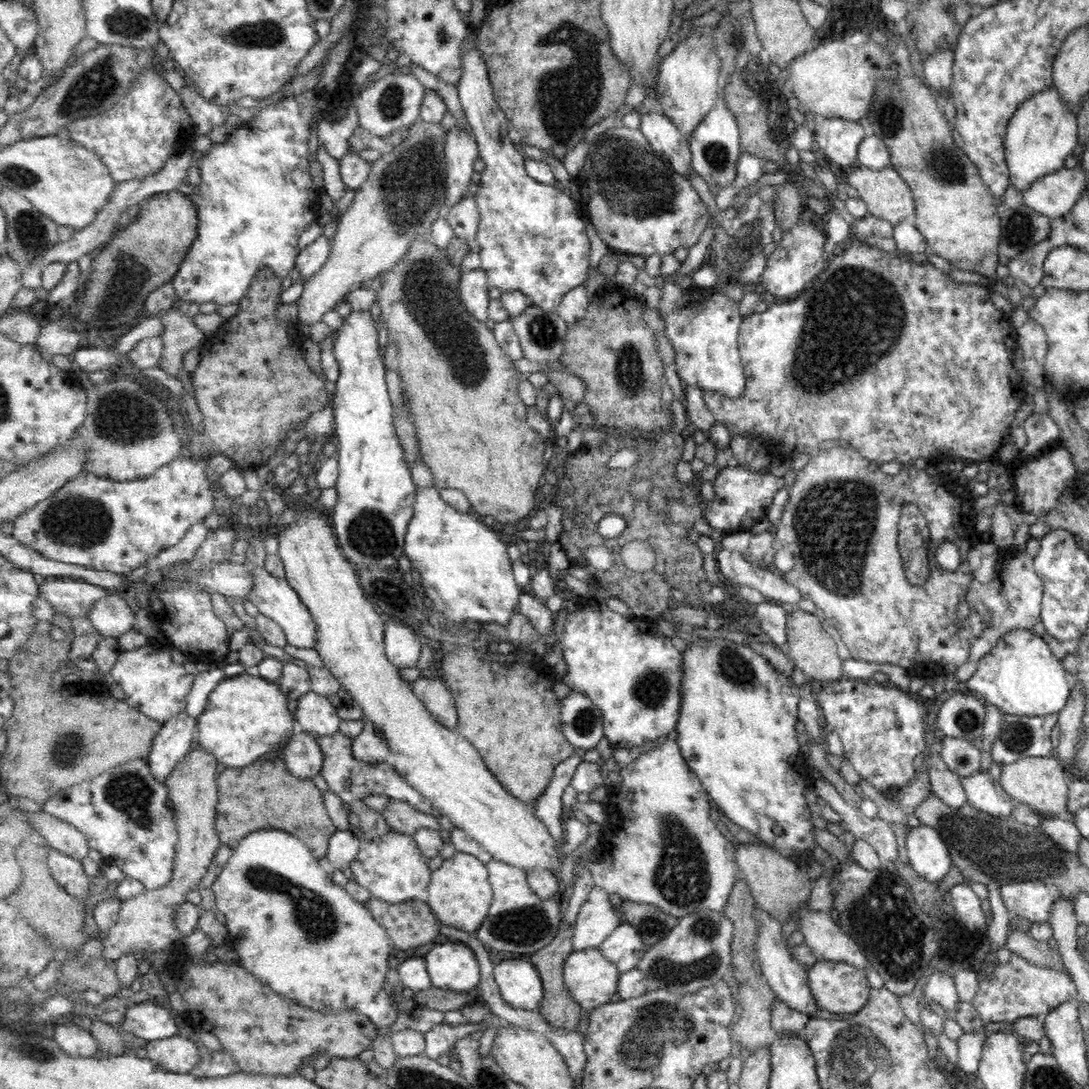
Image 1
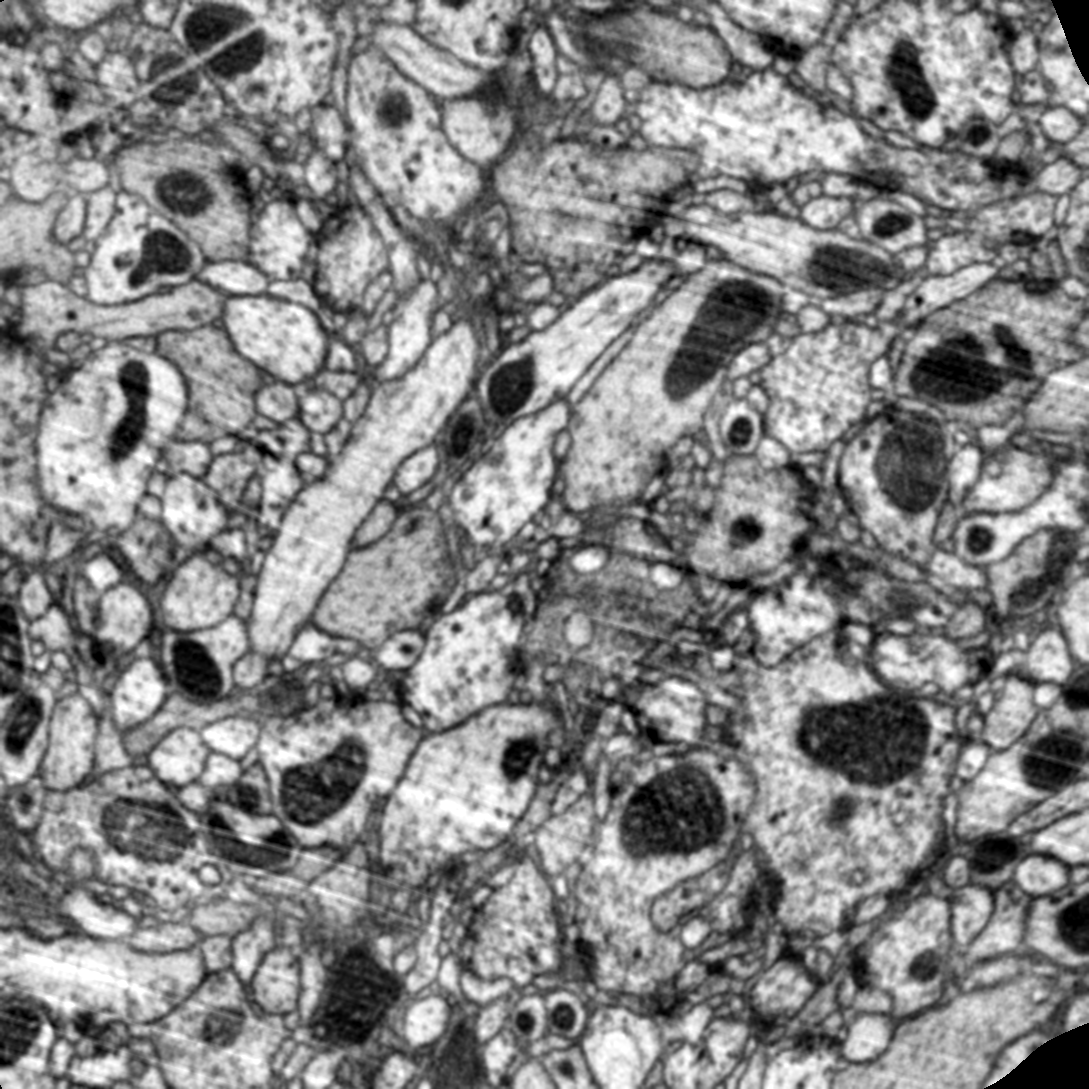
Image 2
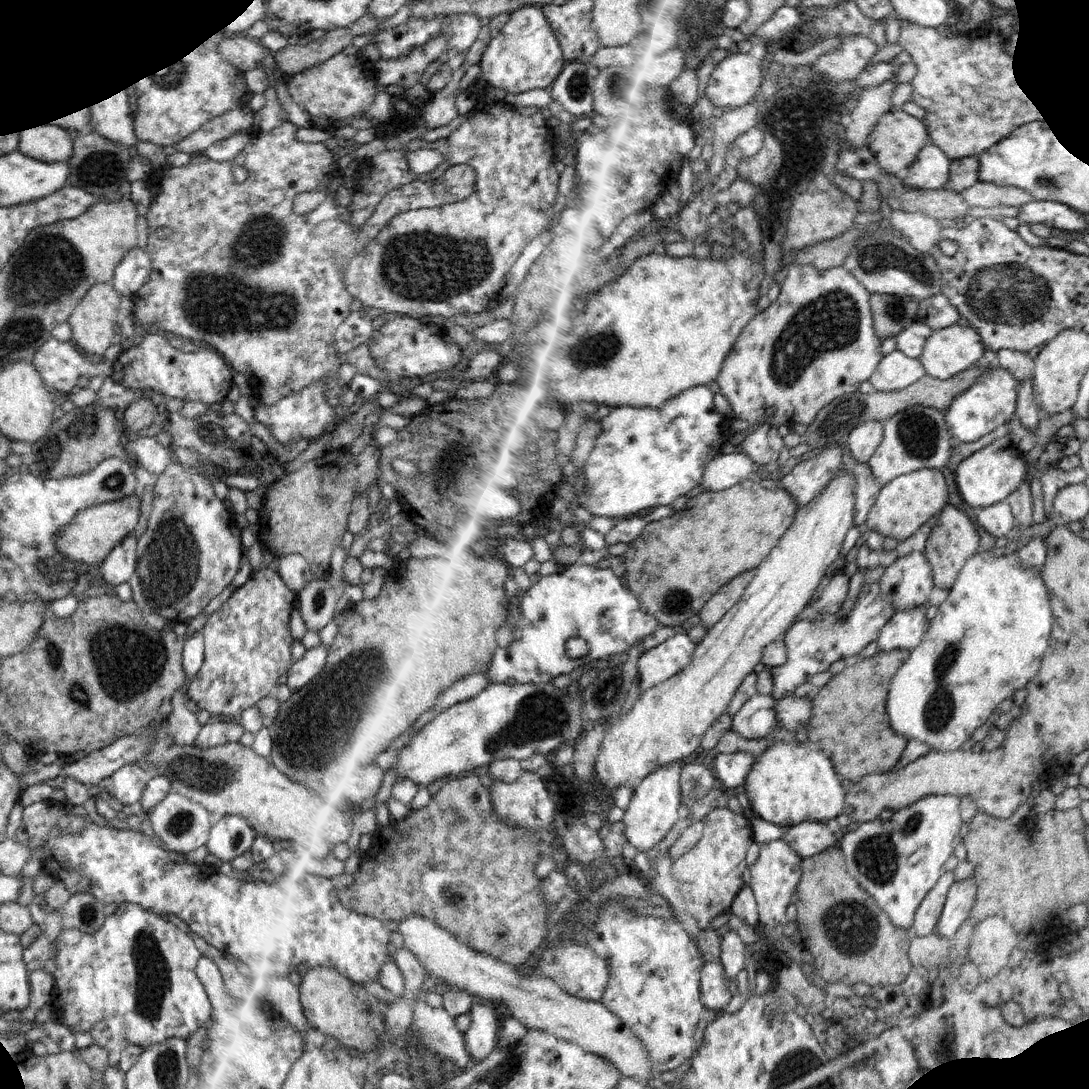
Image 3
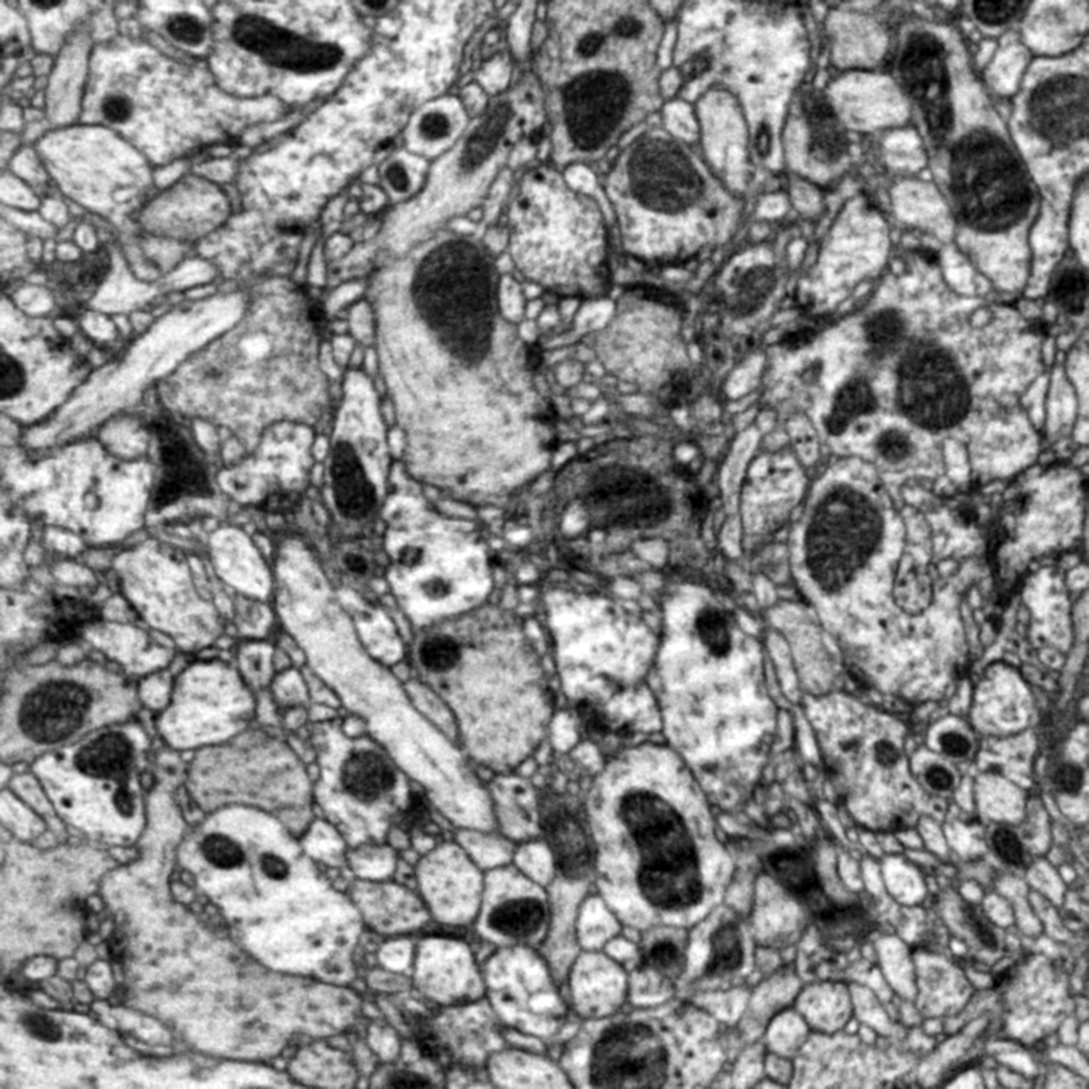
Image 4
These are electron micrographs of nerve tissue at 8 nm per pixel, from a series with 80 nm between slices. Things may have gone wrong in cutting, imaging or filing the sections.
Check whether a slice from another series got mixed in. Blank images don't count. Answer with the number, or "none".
none

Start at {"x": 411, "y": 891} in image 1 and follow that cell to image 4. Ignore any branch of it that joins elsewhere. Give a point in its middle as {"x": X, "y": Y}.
{"x": 373, "y": 862}

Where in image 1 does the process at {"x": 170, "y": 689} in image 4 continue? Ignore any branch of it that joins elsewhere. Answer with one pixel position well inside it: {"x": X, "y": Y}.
{"x": 174, "y": 742}

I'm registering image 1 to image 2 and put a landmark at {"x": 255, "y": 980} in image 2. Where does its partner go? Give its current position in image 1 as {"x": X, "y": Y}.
{"x": 828, "y": 1005}

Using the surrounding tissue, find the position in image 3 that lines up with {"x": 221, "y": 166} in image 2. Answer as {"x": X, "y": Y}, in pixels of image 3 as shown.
{"x": 818, "y": 956}

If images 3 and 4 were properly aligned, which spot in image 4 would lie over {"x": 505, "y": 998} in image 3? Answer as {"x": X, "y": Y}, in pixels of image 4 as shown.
{"x": 132, "y": 362}

